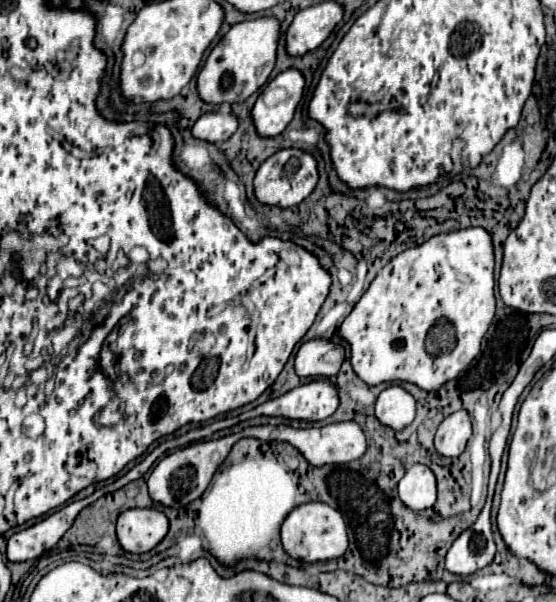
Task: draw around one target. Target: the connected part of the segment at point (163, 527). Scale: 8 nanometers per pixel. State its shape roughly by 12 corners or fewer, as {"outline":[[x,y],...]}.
{"outline":[[157,509],[117,519],[123,551],[147,553],[169,529]]}

